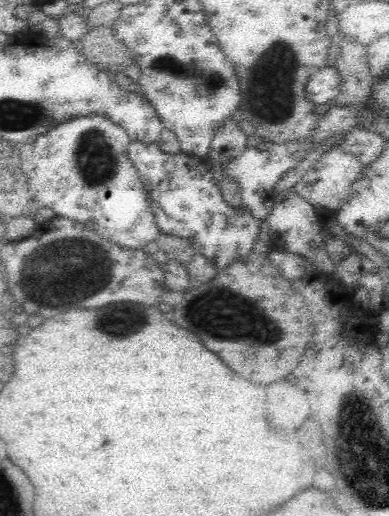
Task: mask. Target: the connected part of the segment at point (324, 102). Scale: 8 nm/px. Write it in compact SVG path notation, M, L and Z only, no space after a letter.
M332 62L317 70L305 86L305 98L318 108L318 111L329 107L339 94L341 87L340 75Z

